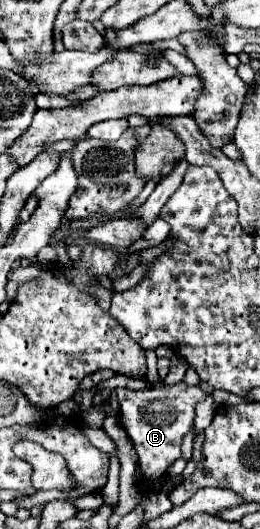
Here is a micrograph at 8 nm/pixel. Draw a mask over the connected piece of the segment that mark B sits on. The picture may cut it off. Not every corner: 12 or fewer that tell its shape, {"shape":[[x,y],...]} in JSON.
{"shape":[[199,385],[115,389],[145,479],[181,457]]}

